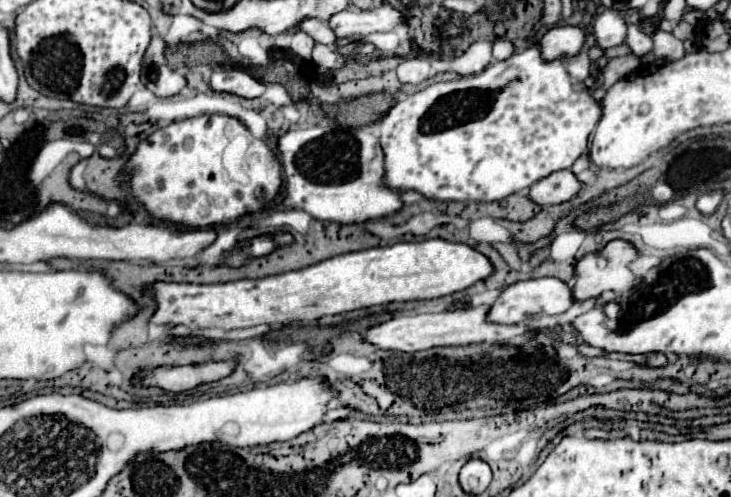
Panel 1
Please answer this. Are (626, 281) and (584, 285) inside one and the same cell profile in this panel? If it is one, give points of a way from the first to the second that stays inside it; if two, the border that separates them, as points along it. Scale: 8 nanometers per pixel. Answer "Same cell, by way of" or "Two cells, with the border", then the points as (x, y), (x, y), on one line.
Same cell, by way of (605, 276)

